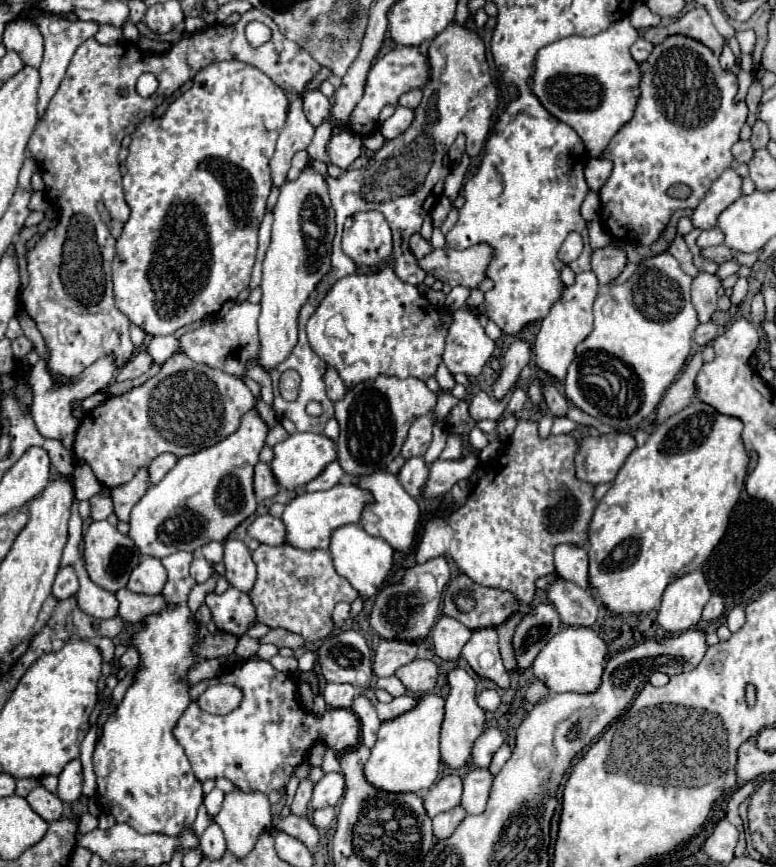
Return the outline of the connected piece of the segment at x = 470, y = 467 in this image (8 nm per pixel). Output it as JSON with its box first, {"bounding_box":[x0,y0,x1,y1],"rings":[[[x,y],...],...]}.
{"bounding_box":[423,452,479,498],"rings":[[[469,452],[461,460],[435,460],[429,468],[429,480],[423,488],[425,498],[435,498],[449,492],[457,482],[469,480],[479,464],[479,454]]]}

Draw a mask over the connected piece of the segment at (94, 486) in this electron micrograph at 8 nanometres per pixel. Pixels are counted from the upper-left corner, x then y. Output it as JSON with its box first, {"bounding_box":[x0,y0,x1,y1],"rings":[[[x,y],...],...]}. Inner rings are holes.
{"bounding_box":[75,462,103,500],"rings":[[[79,462],[79,466],[75,468],[75,482],[77,482],[77,500],[89,500],[103,488],[95,478],[91,466],[85,462]]]}

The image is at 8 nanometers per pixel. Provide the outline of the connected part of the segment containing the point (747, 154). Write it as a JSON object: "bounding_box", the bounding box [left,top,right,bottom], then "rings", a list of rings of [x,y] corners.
{"bounding_box":[733,140,753,162],"rings":[[[739,140],[739,142],[733,146],[733,156],[735,156],[737,162],[749,162],[751,156],[753,156],[753,146],[751,146],[751,142]]]}

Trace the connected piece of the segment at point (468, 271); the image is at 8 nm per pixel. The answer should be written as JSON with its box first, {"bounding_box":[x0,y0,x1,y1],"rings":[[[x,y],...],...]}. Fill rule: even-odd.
{"bounding_box":[419,246,491,288],"rings":[[[475,246],[469,250],[433,250],[429,256],[419,260],[419,266],[427,272],[439,278],[441,282],[447,282],[451,286],[465,286],[465,288],[477,288],[477,284],[485,278],[485,268],[491,260],[491,248],[485,246],[485,252],[475,252]]]}

